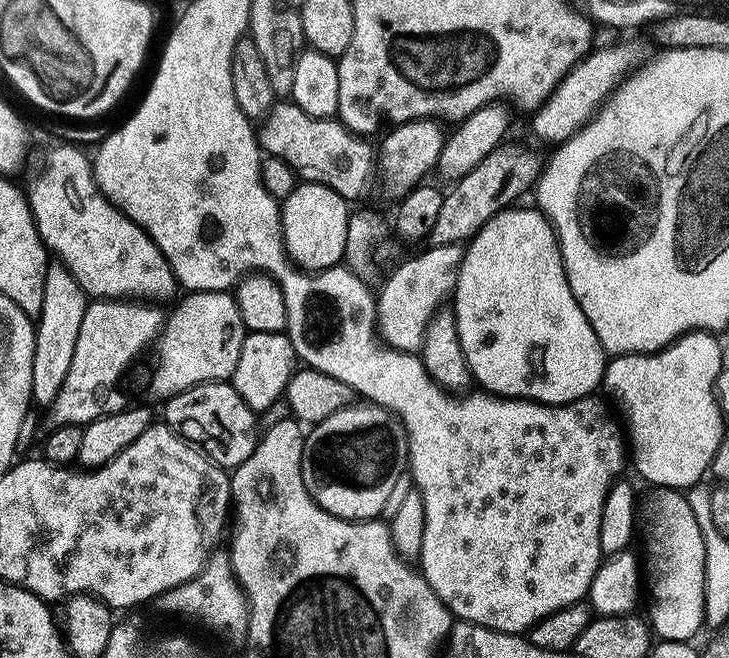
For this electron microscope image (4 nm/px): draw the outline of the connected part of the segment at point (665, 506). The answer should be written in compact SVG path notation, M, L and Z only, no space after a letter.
M653 487L648 501L643 501L642 516L648 519L648 537L644 548L648 551L646 574L650 576L652 602L648 620L653 633L661 640L693 641L705 625L706 546L704 535L690 510L690 502L683 491Z

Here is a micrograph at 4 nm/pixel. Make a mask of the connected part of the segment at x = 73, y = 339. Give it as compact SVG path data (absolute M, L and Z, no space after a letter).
M59 262L49 263L46 270L46 287L42 293L42 310L35 321L36 341L34 342L34 370L32 371L32 404L47 406L58 398L62 382L74 359L74 346L78 342L78 329L86 314L90 300L84 295L82 286L68 272L68 267Z

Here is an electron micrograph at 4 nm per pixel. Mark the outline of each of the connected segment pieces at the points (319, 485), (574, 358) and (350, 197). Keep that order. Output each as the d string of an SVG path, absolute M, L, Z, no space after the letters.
M353 402L330 414L322 422L311 425L300 450L300 477L314 502L322 510L343 520L375 520L393 492L397 479L408 468L408 435L404 424L383 404Z
M513 206L499 212L497 216L490 218L482 225L471 240L467 241L464 256L460 260L460 273L454 289L454 301L456 300L454 311L458 326L458 338L462 342L462 350L466 354L468 371L471 372L473 381L483 391L491 392L494 396L514 396L521 400L537 400L539 404L569 404L583 396L593 395L601 387L604 379L606 353L600 344L598 334L594 334L586 314L582 314L582 306L576 301L570 290L570 282L564 273L560 244L556 240L556 232L552 228L552 224L544 217L543 212L535 207L520 207Z
M293 102L273 104L258 124L258 143L269 157L288 163L301 181L326 184L344 200L355 202L374 188L378 156L363 136L356 135L339 119L311 117Z

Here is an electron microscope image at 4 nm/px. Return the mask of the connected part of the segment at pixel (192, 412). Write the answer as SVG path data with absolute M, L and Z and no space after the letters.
M212 380L209 384L196 384L192 388L182 390L177 396L169 396L163 401L164 404L164 416L162 416L163 423L167 424L172 431L177 432L184 440L187 440L193 448L199 448L209 460L213 460L215 464L219 464L221 468L225 470L235 470L242 462L246 462L246 458L250 458L250 454L256 448L256 442L258 439L258 428L256 432L256 420L258 420L257 413L252 411L250 406L246 406L246 402L242 402L242 398L238 394L238 390L232 388L231 383L221 382L218 380Z

